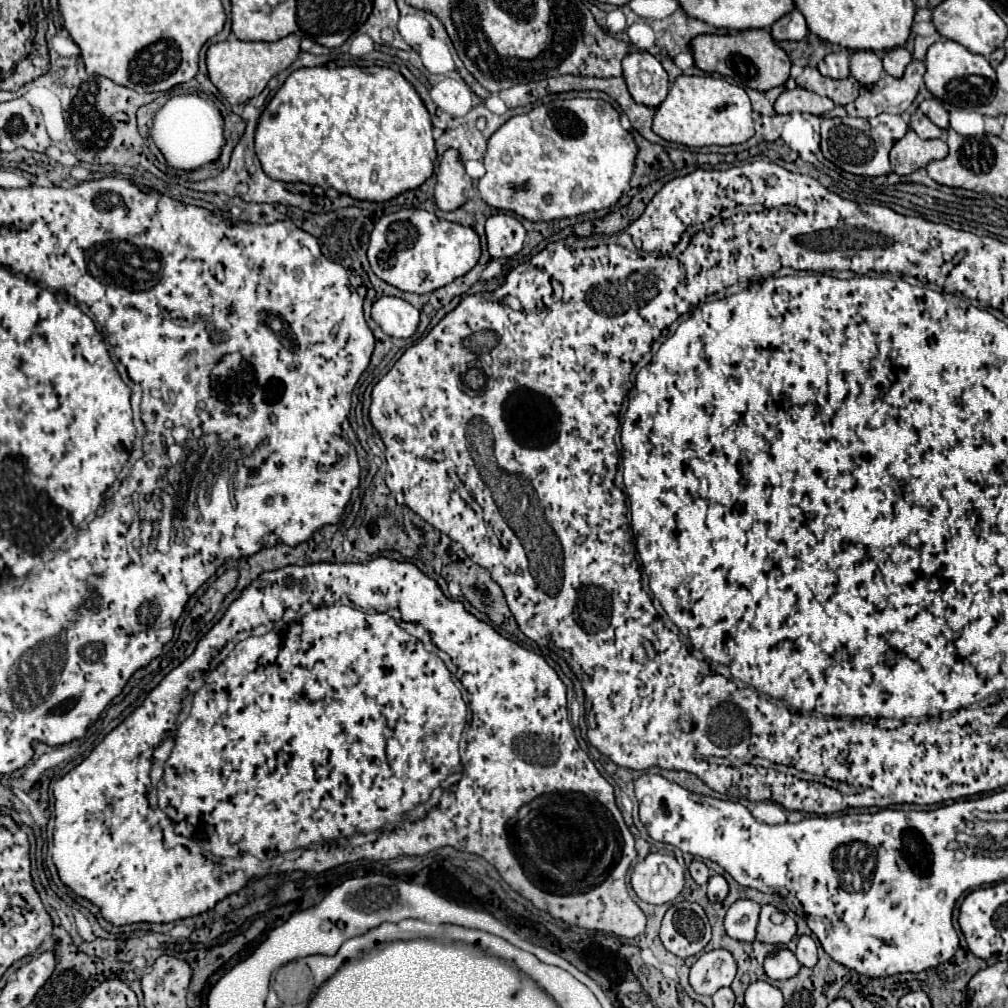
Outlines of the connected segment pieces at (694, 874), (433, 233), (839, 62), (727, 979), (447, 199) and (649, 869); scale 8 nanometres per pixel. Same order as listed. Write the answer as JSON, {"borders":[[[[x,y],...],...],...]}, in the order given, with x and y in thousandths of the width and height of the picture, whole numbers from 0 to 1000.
{"borders":[[[[688,853],[684,857],[684,867],[691,877],[701,877],[701,873],[703,873],[703,861],[693,853]]],[[[404,206],[380,214],[368,230],[364,248],[366,262],[374,276],[396,288],[412,292],[430,290],[463,272],[473,262],[475,252],[475,234],[469,226],[436,218],[432,212],[414,206]]],[[[840,50],[824,52],[813,62],[811,67],[820,77],[840,77],[842,75],[842,52]]],[[[713,940],[697,944],[686,958],[684,974],[691,986],[709,986],[717,978],[725,978],[731,964],[729,950],[725,944]]],[[[451,147],[441,149],[432,183],[432,202],[438,208],[453,208],[467,192],[467,177],[461,171],[457,155]]],[[[642,847],[630,857],[626,879],[644,897],[660,897],[674,889],[680,877],[680,861],[666,847]]]]}

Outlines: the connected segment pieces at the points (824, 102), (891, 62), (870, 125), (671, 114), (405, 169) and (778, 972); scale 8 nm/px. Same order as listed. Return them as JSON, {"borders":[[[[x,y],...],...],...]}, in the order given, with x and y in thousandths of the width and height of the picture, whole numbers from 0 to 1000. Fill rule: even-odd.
{"borders":[[[[789,87],[789,89],[779,89],[767,103],[771,113],[785,113],[785,111],[801,111],[809,115],[816,115],[828,107],[826,99],[813,95],[809,91]]],[[[886,48],[876,54],[876,67],[880,73],[894,77],[898,65],[904,62],[904,52],[898,48]]],[[[872,113],[868,117],[818,117],[814,119],[814,151],[816,155],[838,171],[852,175],[876,175],[884,171],[882,149],[898,135],[902,123],[890,113]]],[[[674,75],[662,97],[650,109],[648,131],[658,139],[679,145],[722,145],[743,139],[747,129],[747,109],[741,91],[735,85],[727,85],[709,75]]],[[[314,65],[314,67],[297,67],[291,73],[287,73],[287,77],[283,79],[283,83],[275,89],[275,93],[269,97],[269,101],[265,103],[265,107],[261,109],[255,129],[253,129],[253,151],[255,157],[259,161],[261,171],[277,181],[303,181],[303,183],[311,183],[311,185],[318,185],[318,187],[332,187],[338,192],[346,192],[348,196],[354,198],[366,198],[366,200],[384,200],[392,194],[396,194],[398,190],[404,188],[412,188],[416,187],[428,173],[430,173],[430,159],[432,159],[432,141],[430,141],[430,124],[424,107],[420,105],[416,93],[412,91],[412,87],[392,69],[388,67],[378,67],[378,65],[340,65],[340,67],[322,67],[322,65]]],[[[773,940],[773,942],[769,942],[767,946],[763,946],[759,950],[757,960],[759,960],[759,966],[765,972],[781,972],[781,970],[785,970],[793,964],[795,956],[793,956],[791,948],[785,942]]]]}

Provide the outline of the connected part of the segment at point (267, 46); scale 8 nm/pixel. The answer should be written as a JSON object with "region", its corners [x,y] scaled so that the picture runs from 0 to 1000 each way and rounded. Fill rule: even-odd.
{"region":[[[287,34],[273,42],[241,42],[227,38],[223,42],[209,44],[203,58],[207,79],[227,103],[243,103],[251,95],[257,95],[275,71],[287,67],[293,62],[297,54],[297,42],[299,38],[295,34]]]}

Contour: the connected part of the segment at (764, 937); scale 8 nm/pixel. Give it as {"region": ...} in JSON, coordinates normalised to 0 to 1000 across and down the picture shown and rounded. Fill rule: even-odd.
{"region":[[[757,899],[755,911],[751,917],[751,933],[759,937],[781,937],[789,929],[789,913],[781,909],[777,917],[767,917],[763,909],[769,905],[769,899]]]}

